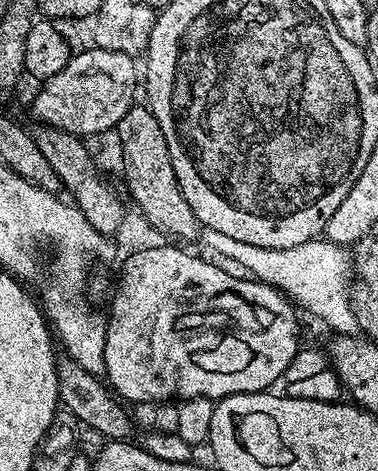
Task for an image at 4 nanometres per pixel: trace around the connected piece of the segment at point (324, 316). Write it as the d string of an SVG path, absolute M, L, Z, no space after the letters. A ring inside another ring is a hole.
M204 228L198 236L199 243L204 243L212 252L233 260L251 279L261 280L272 288L278 288L293 305L305 308L310 317L304 318L302 328L310 339L322 338L328 328L344 336L351 336L357 331L356 319L352 313L352 303L348 301L352 261L345 245L335 244L327 238L317 238L302 242L302 246L271 248L270 246L250 246L250 242L238 242L219 230Z

